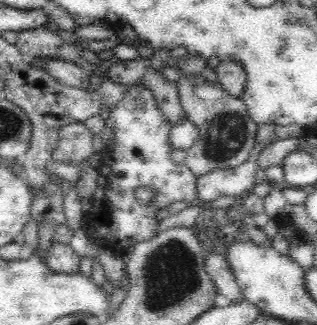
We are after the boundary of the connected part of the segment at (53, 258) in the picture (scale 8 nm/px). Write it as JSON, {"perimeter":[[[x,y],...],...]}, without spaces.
{"perimeter":[[[52,241],[47,250],[42,251],[38,248],[28,251],[24,249],[24,252],[26,256],[40,254],[38,257],[40,257],[52,271],[58,273],[78,273],[80,269],[78,264],[80,263],[81,256],[77,252],[74,252],[74,249],[69,243]]]}

